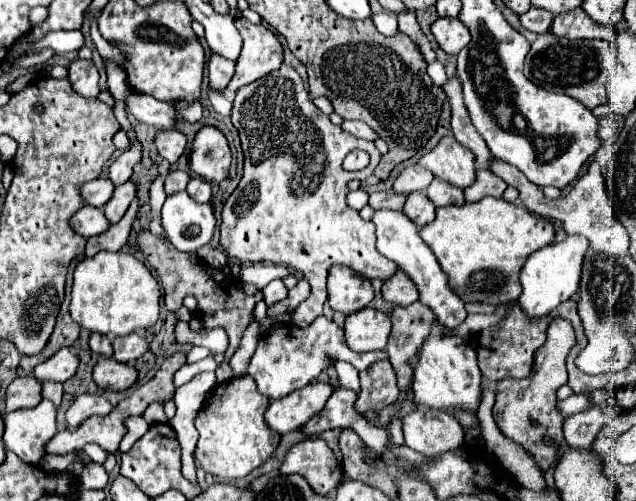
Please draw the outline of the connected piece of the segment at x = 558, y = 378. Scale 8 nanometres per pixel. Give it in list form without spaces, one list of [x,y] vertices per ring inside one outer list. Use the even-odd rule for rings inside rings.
[[[553,320],[547,330],[547,342],[535,352],[535,364],[533,372],[523,380],[501,380],[495,390],[495,406],[493,406],[493,418],[499,426],[499,430],[519,444],[527,454],[533,456],[535,464],[541,472],[547,472],[557,462],[557,446],[563,442],[563,422],[565,414],[557,410],[557,388],[567,384],[567,368],[565,358],[575,344],[573,328],[567,320]],[[545,438],[551,440],[551,444],[545,444]]]

